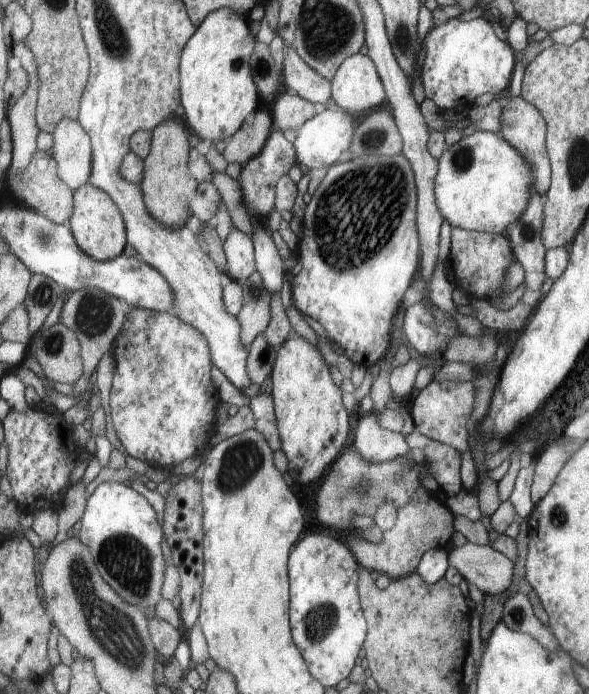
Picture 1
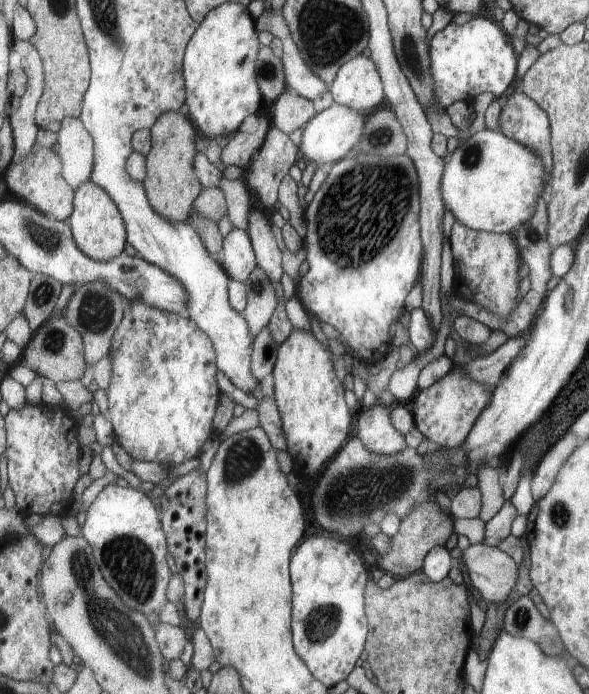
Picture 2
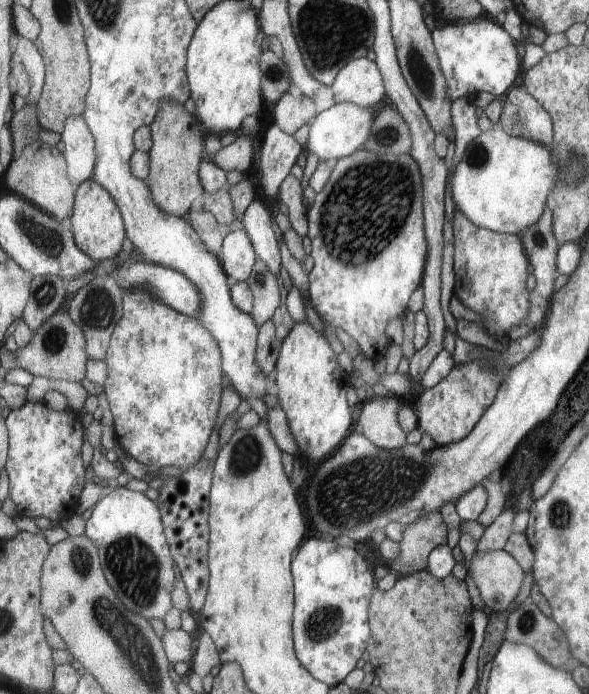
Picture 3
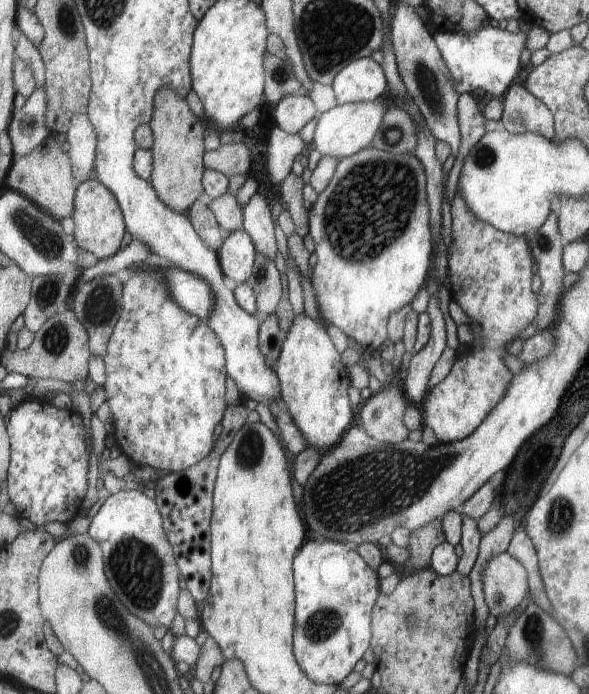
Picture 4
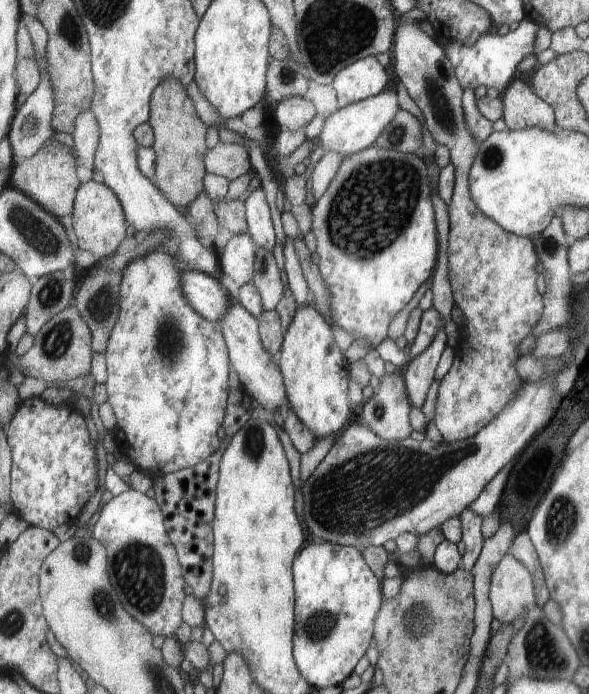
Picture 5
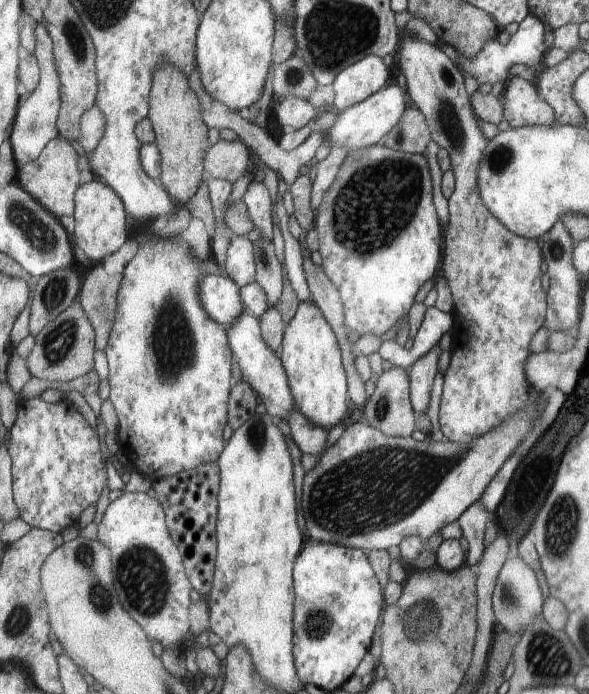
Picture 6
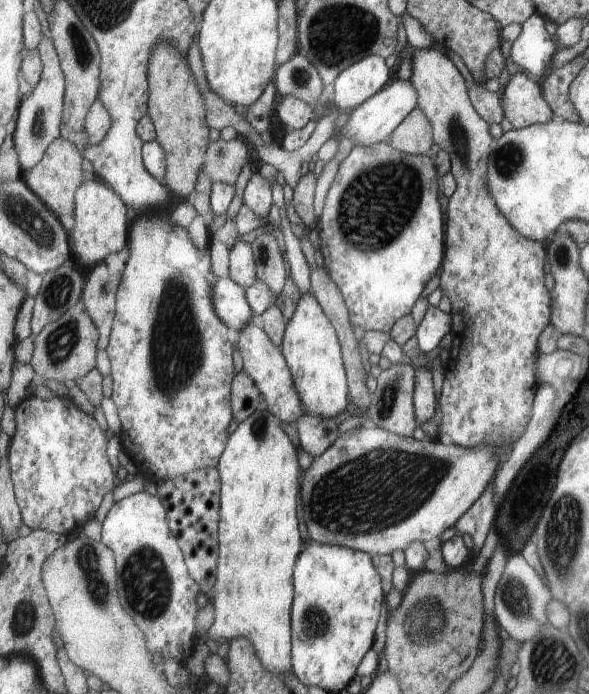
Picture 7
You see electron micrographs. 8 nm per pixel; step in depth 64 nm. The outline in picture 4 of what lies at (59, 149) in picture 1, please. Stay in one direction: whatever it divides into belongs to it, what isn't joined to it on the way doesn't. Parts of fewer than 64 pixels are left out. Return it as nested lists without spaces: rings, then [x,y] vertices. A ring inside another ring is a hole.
[[[77,113],[71,118],[69,128],[65,132],[65,150],[72,162],[73,174],[83,181],[85,174],[94,168],[94,152],[96,134],[86,113]]]

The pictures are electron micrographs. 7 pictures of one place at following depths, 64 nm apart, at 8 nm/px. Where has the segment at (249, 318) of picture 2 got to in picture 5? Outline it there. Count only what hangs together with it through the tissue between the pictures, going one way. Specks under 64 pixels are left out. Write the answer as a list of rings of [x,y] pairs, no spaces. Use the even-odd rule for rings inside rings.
[[[255,246],[255,248],[254,269],[250,281],[260,291],[263,311],[270,311],[275,308],[275,304],[281,298],[282,286],[279,279],[281,272],[275,265],[272,251],[262,246]]]

